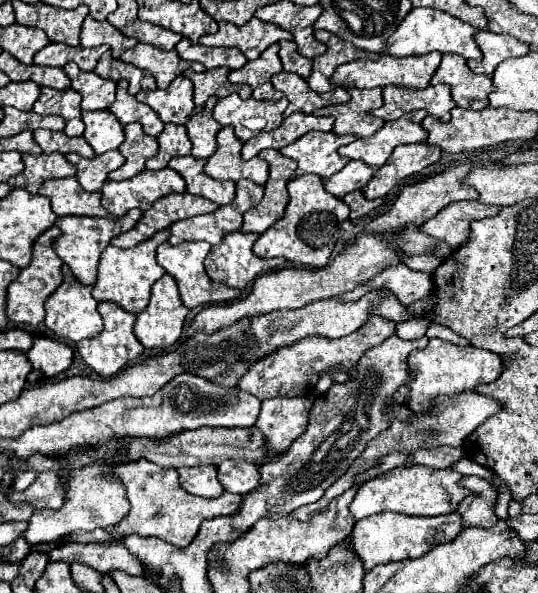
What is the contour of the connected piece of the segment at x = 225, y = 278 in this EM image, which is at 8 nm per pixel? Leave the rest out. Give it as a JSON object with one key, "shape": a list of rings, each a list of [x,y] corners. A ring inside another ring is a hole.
{"shape":[[[230,233],[220,245],[212,247],[204,265],[212,281],[244,289],[250,281],[272,267],[272,261],[254,255],[252,245],[260,233]]]}

